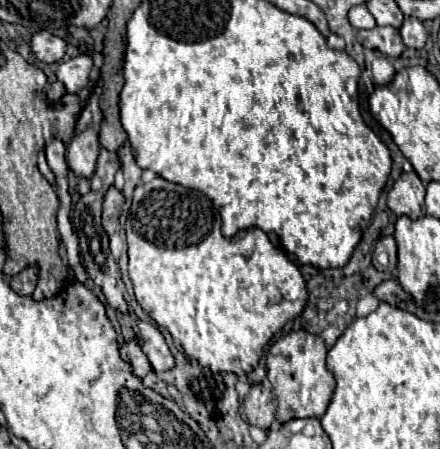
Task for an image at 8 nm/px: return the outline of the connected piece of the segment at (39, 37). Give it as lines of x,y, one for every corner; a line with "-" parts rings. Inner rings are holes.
39,29
29,37
29,47
35,53
35,57
39,57
39,61
55,63
65,55
67,43
61,37
55,37
49,31

